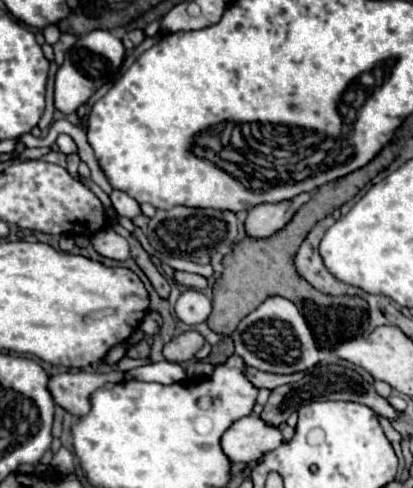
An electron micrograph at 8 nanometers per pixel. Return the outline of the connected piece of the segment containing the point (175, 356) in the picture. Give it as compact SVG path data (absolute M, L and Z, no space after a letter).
M184 332L176 338L172 338L172 342L168 342L164 346L164 358L168 362L176 362L182 364L186 360L192 360L194 354L204 346L204 338L196 332Z

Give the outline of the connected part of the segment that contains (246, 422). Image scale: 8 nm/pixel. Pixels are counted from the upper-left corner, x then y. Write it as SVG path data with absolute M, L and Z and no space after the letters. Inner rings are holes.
M258 416L236 420L220 438L222 450L230 462L256 462L262 454L282 444L282 432L266 426Z

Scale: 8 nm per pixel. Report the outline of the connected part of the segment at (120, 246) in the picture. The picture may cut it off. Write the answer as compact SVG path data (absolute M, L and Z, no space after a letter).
M106 228L92 236L92 246L98 254L112 258L112 260L126 260L130 258L130 246L128 240L120 234L116 234L112 228Z

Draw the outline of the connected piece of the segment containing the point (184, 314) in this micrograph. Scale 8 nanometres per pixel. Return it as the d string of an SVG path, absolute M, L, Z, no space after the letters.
M188 288L180 294L176 302L176 316L186 324L200 324L206 322L212 310L212 302L208 296L204 296L200 290Z

